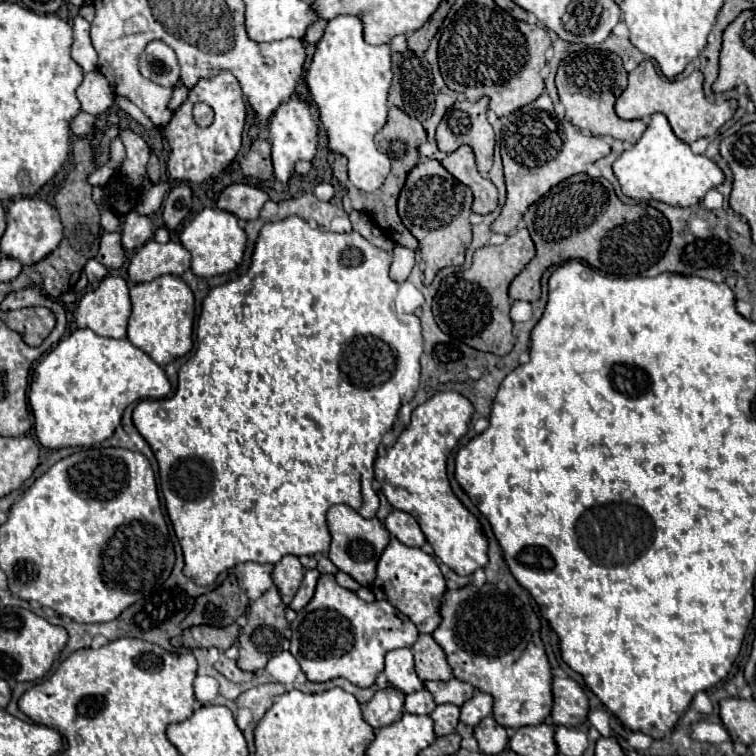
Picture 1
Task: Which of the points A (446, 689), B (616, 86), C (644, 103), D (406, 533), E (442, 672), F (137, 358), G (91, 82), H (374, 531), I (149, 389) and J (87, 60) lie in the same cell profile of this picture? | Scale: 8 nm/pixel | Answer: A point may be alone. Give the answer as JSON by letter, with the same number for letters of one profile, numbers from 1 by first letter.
{"A":1,"B":2,"C":3,"D":4,"E":5,"F":6,"G":7,"H":8,"I":6,"J":9}

